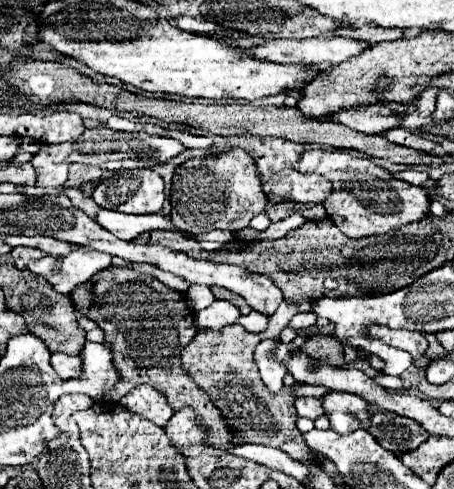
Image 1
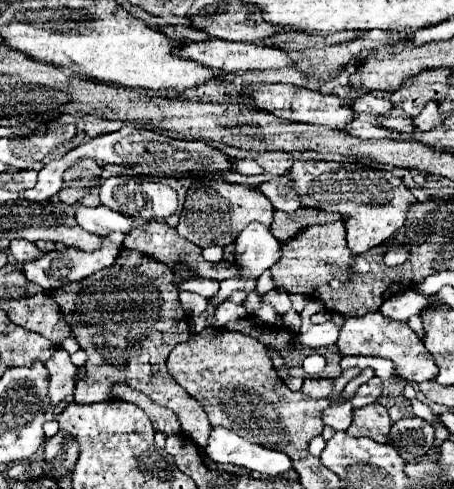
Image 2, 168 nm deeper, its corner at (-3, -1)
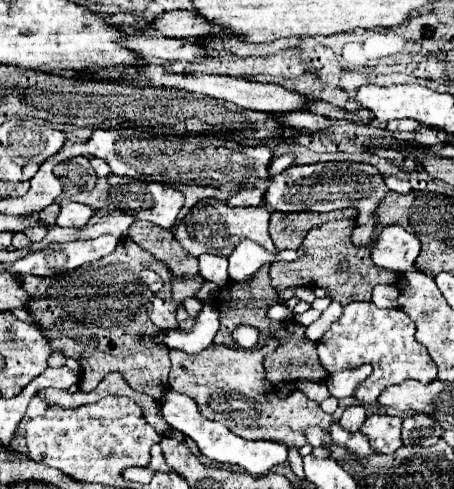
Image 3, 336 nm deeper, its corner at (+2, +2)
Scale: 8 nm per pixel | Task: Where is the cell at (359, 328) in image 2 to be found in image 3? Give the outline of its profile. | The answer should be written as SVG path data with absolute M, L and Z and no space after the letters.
M352 302L344 306L342 318L336 320L318 342L320 364L324 364L328 372L372 364L374 372L354 392L358 402L364 406L374 404L384 388L400 384L404 380L414 378L428 384L436 380L436 364L428 356L426 348L416 342L414 328L416 324L402 310L378 308L372 302Z

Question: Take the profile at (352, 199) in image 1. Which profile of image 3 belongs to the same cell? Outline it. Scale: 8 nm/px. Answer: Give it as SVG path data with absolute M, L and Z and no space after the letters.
M320 162L310 166L290 166L272 176L266 190L266 208L270 212L278 210L278 200L284 200L284 208L288 206L288 212L332 212L340 208L356 208L358 216L352 232L352 244L370 246L374 242L374 232L378 230L376 210L388 192L384 176L374 166L354 162Z

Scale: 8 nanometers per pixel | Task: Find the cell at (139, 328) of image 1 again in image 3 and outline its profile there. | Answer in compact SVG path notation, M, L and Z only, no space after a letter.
M128 238L120 240L112 254L94 264L52 278L20 278L20 284L24 284L32 296L32 308L28 310L48 330L46 338L52 340L52 348L62 350L64 356L72 356L80 362L80 392L94 390L106 372L120 372L136 392L144 392L160 402L170 392L170 388L164 386L164 372L170 370L168 348L156 342L156 336L162 330L150 322L146 298L138 296L142 292L136 292L136 288L146 288L140 280L144 268L152 268L162 278L168 278L164 284L166 288L172 286L170 270Z

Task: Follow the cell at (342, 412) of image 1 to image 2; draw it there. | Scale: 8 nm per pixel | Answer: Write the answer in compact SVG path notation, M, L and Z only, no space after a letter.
M371 403L367 407L355 409L353 411L353 423L347 429L349 435L353 437L371 437L377 443L387 443L389 441L389 427L391 419L387 409L381 403Z

